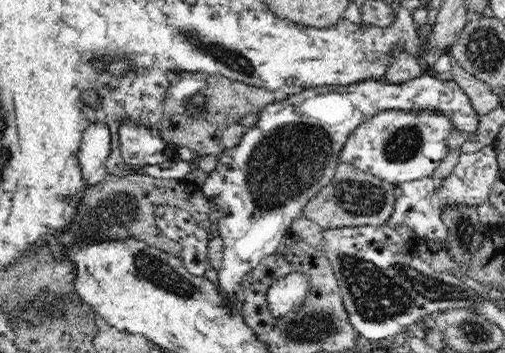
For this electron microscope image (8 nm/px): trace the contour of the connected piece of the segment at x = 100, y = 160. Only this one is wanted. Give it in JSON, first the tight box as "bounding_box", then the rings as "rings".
{"bounding_box":[76,122,110,187],"rings":[[[96,122],[81,133],[76,158],[84,187],[99,184],[108,175],[104,162],[110,153],[110,132],[108,124]]]}

